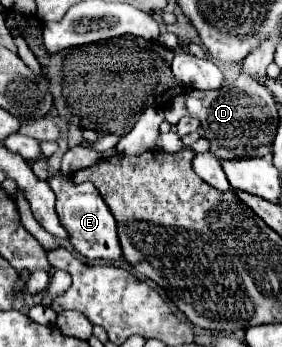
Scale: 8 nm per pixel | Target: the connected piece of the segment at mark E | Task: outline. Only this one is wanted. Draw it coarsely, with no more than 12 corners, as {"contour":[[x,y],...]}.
{"contour":[[54,173],[60,223],[88,259],[122,259],[114,215],[92,183]]}

